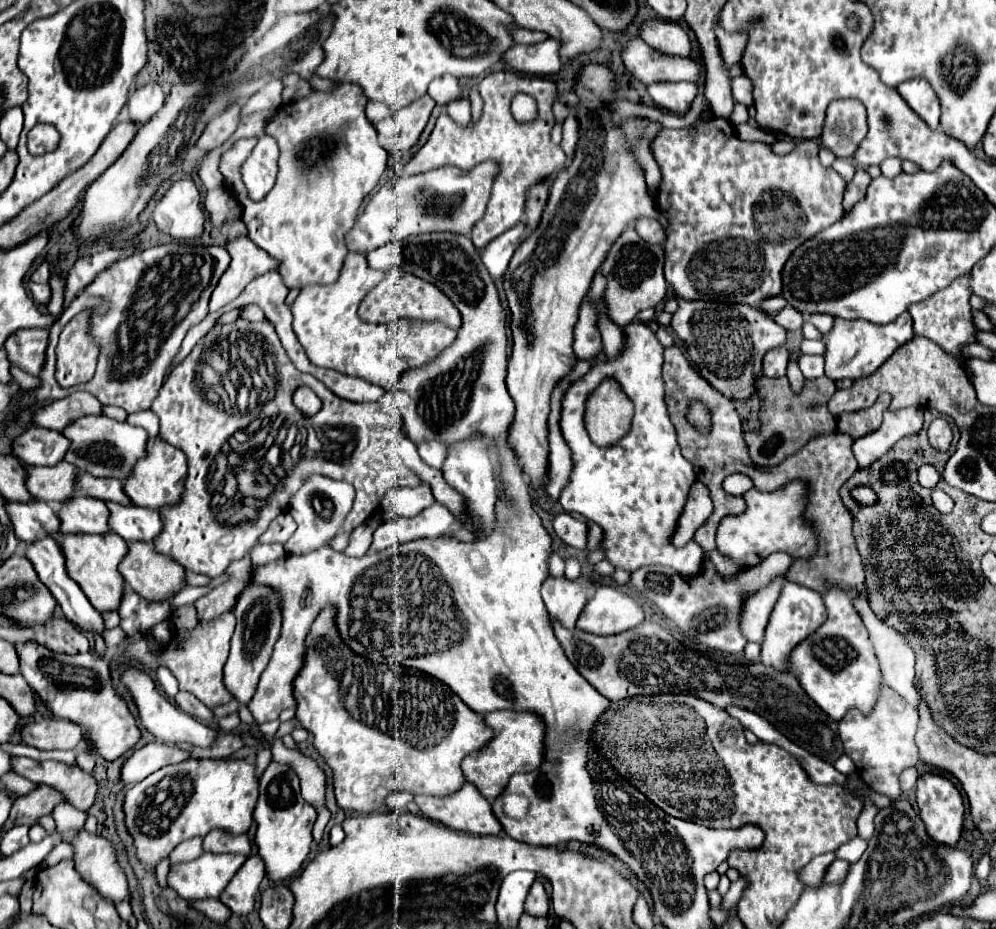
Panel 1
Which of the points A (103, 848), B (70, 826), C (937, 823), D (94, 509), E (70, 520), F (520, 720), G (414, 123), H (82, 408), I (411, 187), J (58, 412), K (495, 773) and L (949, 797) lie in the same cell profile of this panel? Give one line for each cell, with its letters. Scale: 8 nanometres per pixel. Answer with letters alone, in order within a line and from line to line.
A
B
C L
D E
F K
G
H J
I

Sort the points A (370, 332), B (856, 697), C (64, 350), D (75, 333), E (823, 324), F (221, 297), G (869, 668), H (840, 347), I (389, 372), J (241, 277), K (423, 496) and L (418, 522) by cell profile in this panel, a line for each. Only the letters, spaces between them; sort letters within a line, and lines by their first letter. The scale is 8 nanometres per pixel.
A I
B G
C D
E
F J
H
K
L

